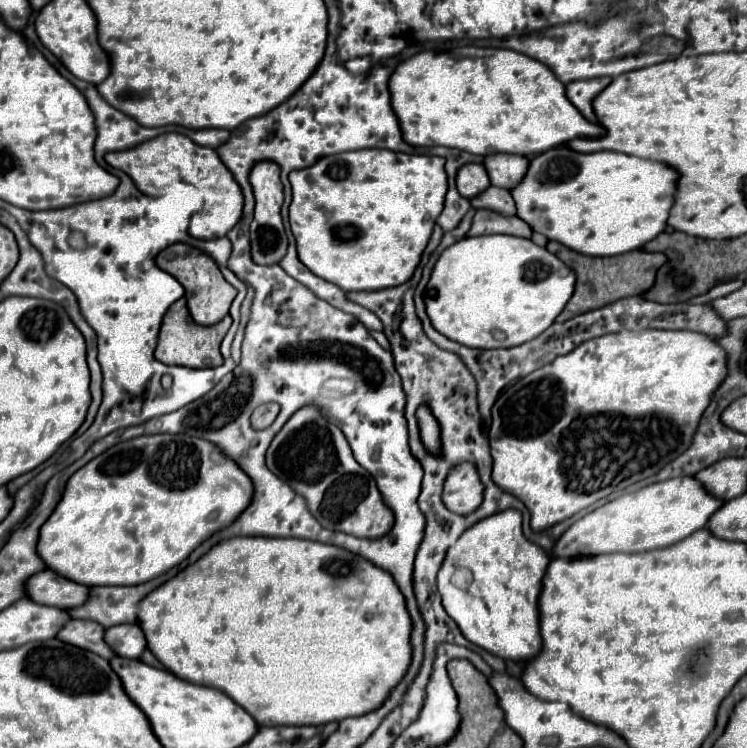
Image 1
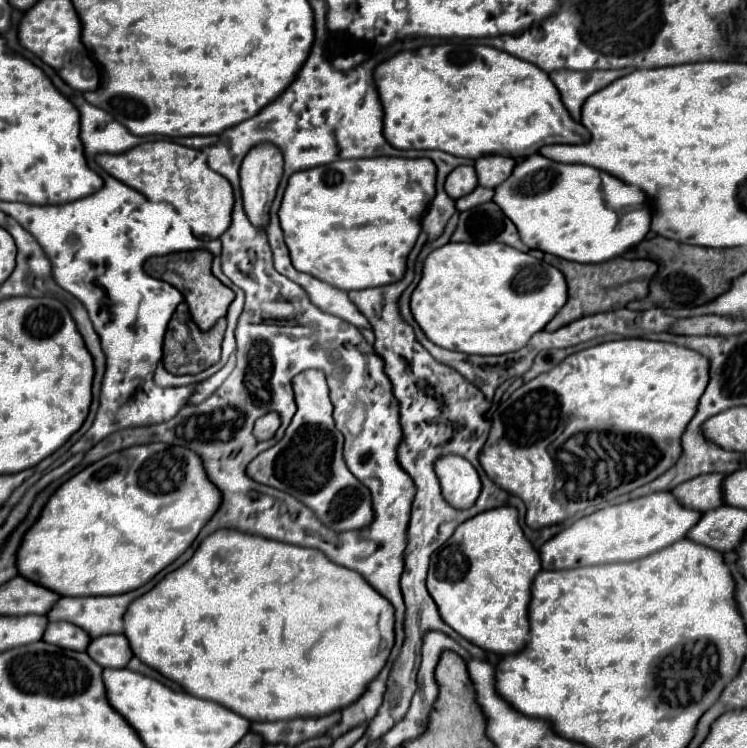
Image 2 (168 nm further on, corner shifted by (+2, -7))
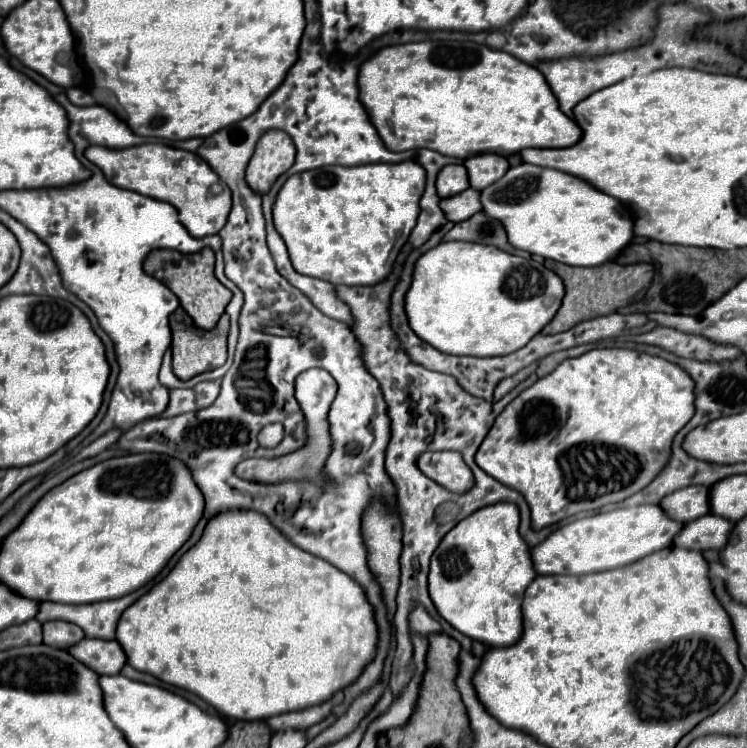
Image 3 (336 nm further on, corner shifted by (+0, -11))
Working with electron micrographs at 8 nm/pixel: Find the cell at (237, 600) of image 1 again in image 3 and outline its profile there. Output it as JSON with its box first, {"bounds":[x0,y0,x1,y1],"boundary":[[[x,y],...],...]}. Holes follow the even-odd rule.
{"bounds":[116,509,378,721],"boundary":[[[238,509],[238,511],[222,511],[222,515],[216,515],[214,519],[208,521],[204,535],[198,539],[194,547],[190,547],[180,557],[176,567],[122,613],[116,627],[116,639],[118,643],[122,643],[122,649],[126,651],[128,665],[132,665],[134,669],[150,673],[168,685],[186,689],[202,697],[206,703],[216,707],[226,717],[254,721],[254,719],[268,719],[272,715],[300,711],[318,705],[330,699],[338,689],[344,689],[352,681],[356,681],[362,669],[366,667],[366,663],[374,657],[376,643],[378,643],[378,627],[374,623],[372,605],[366,601],[362,587],[354,579],[338,571],[332,563],[326,563],[324,559],[314,557],[308,551],[302,551],[300,547],[290,543],[284,535],[276,531],[276,527],[270,521],[266,521],[266,515],[258,511]]]}

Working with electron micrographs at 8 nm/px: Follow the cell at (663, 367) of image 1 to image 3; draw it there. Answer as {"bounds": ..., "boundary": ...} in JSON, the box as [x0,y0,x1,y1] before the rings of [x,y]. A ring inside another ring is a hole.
{"bounds":[476,349,694,531],"boundary":[[[592,349],[576,359],[564,359],[550,375],[538,379],[532,387],[524,389],[510,405],[506,405],[506,409],[496,417],[490,433],[482,441],[482,445],[476,453],[476,463],[482,471],[486,471],[494,479],[506,483],[506,487],[514,487],[516,491],[520,491],[526,497],[530,511],[532,511],[532,529],[538,531],[546,525],[572,517],[574,513],[594,511],[604,505],[624,501],[626,497],[630,497],[630,495],[638,493],[642,487],[646,487],[650,483],[650,479],[654,479],[668,463],[672,439],[690,421],[692,415],[694,415],[694,381],[688,377],[688,373],[682,367],[678,367],[666,359],[638,353],[632,349]]]}

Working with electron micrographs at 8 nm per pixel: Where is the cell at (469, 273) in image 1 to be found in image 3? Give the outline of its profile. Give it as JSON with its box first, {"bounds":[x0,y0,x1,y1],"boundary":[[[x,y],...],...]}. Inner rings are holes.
{"bounds":[404,241,562,357],"boundary":[[[442,241],[428,249],[414,265],[412,285],[406,293],[404,309],[412,331],[448,355],[494,357],[522,349],[544,325],[552,321],[562,305],[562,279],[534,259],[510,255],[498,247],[476,245],[466,241]]]}

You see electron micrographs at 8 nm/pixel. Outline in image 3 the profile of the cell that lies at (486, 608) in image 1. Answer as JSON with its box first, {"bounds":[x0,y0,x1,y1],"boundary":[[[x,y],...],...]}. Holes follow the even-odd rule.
{"bounds":[428,503,536,647],"boundary":[[[494,503],[452,527],[432,555],[428,589],[438,613],[454,629],[486,647],[508,647],[522,635],[520,605],[536,573],[518,525],[520,513],[514,503]]]}

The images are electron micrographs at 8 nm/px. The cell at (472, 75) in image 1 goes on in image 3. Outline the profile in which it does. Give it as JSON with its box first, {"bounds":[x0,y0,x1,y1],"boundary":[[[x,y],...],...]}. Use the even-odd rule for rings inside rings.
{"bounds":[358,41,582,159],"boundary":[[[420,41],[382,47],[360,65],[358,97],[390,151],[426,147],[458,159],[468,159],[478,153],[498,153],[508,157],[526,147],[570,147],[582,137],[576,121],[560,111],[554,93],[536,67],[506,55],[504,51],[472,41]]]}

